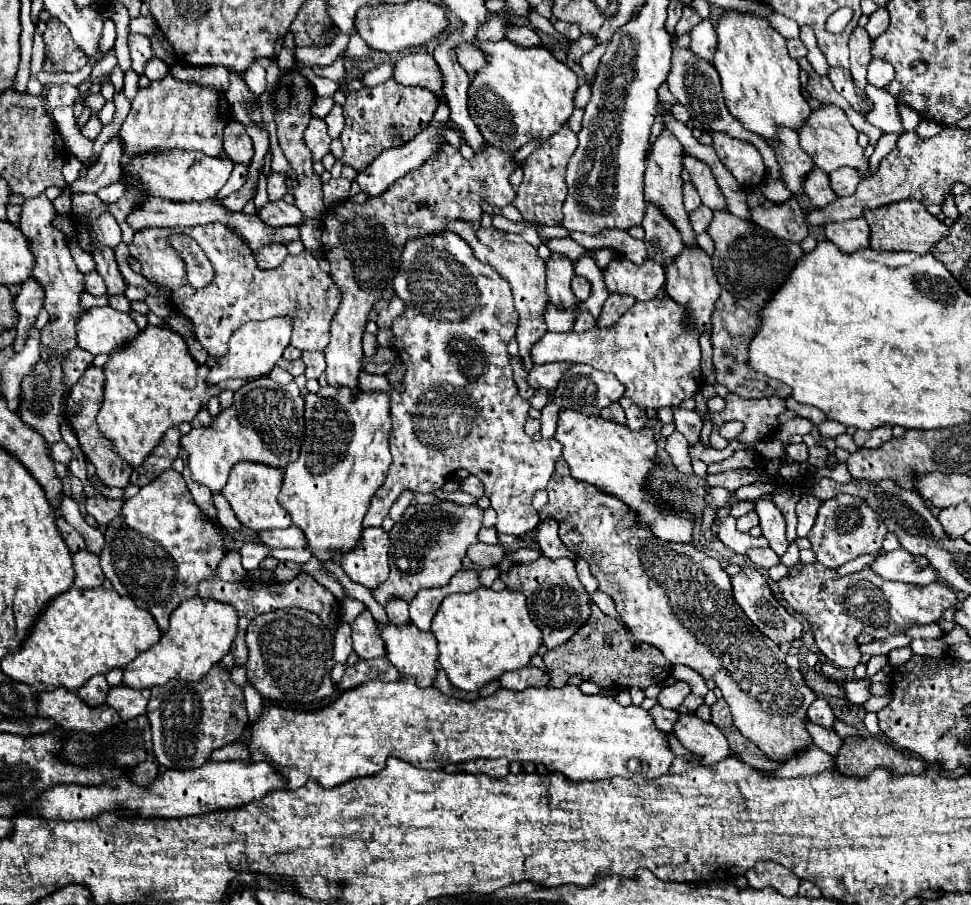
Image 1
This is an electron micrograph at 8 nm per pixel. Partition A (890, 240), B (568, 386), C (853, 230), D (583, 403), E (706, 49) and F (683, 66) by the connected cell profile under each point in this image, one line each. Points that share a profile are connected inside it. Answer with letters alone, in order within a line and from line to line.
A
B D
C
E
F

